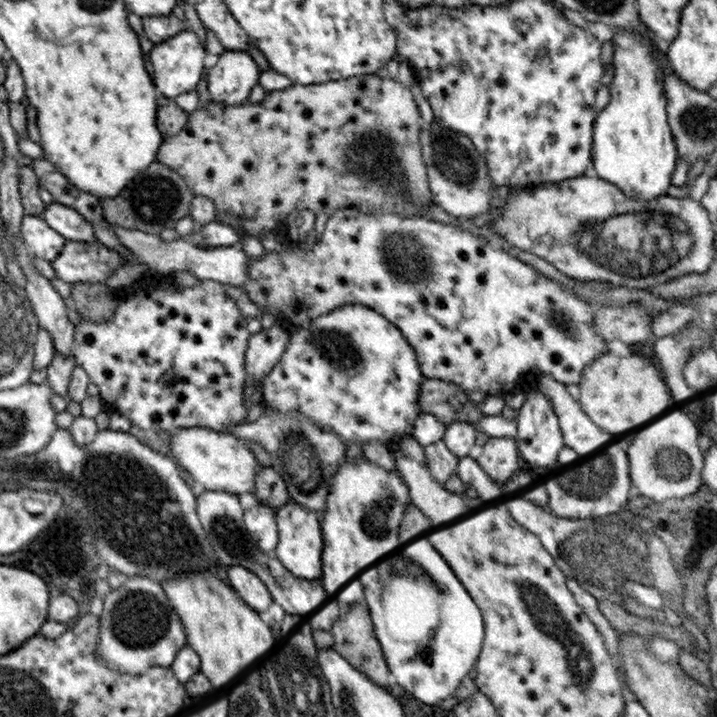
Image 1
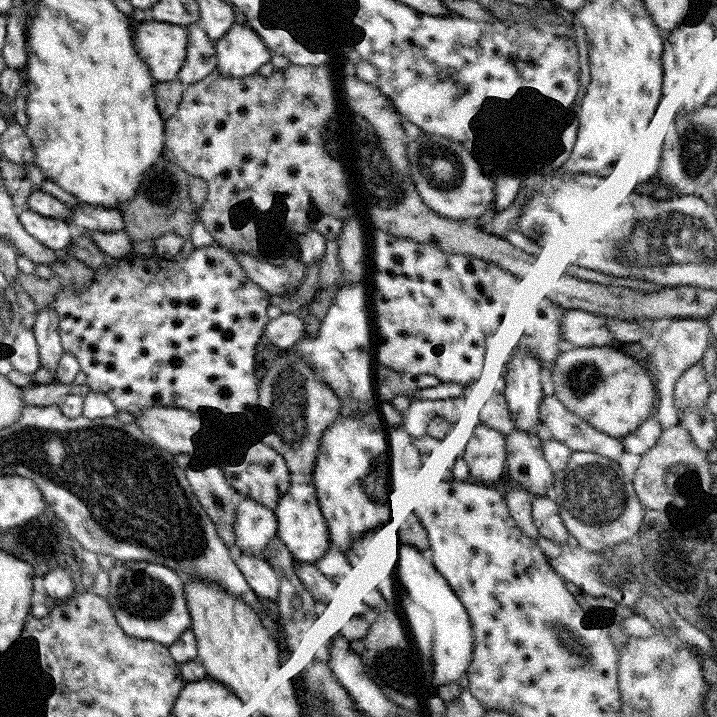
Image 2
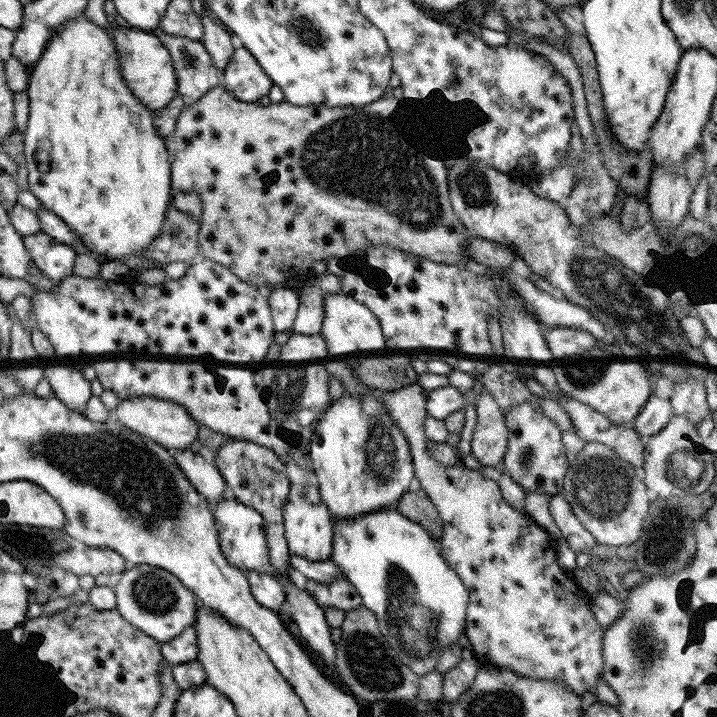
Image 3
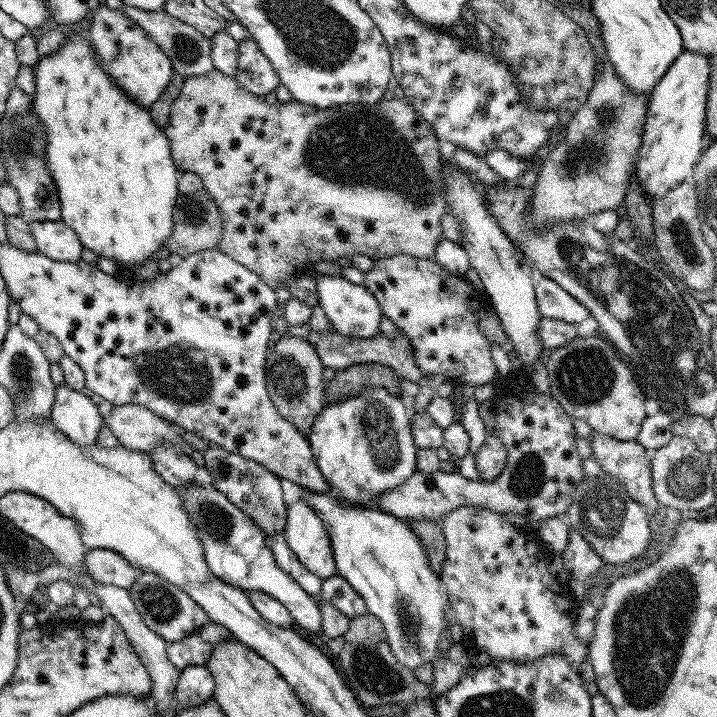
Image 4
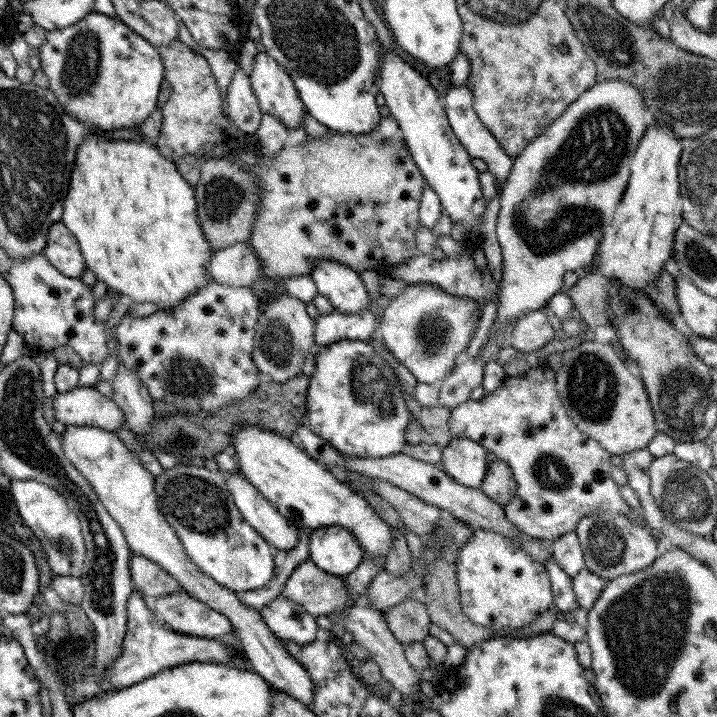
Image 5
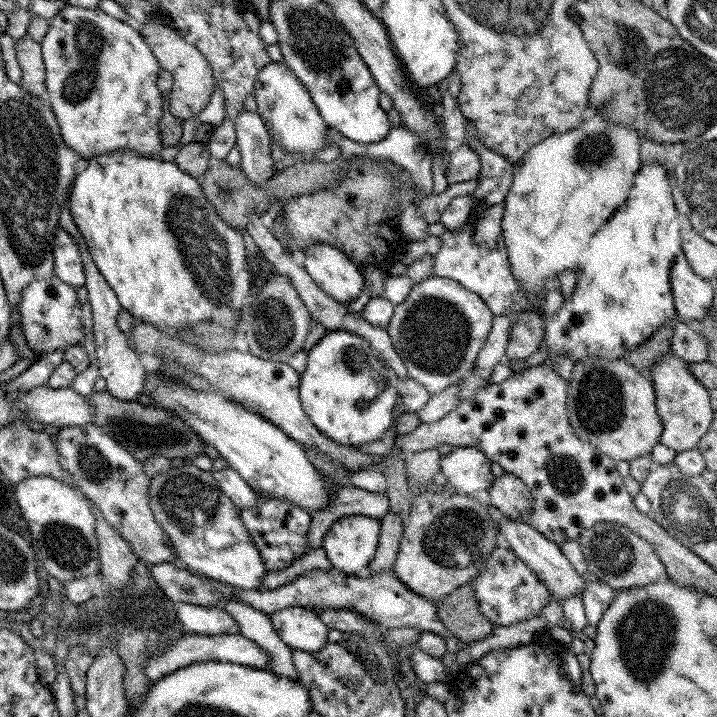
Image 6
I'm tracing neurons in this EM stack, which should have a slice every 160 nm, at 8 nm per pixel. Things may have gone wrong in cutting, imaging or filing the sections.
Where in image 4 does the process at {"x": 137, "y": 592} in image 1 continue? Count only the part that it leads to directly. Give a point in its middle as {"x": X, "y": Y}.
{"x": 165, "y": 608}

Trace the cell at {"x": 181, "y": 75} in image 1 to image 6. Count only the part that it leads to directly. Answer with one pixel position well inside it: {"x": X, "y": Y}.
{"x": 102, "y": 80}

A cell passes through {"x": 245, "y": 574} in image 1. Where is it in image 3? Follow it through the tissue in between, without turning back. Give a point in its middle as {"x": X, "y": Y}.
{"x": 265, "y": 589}

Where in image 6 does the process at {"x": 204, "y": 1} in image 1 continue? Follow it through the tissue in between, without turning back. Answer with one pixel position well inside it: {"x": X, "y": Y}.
{"x": 253, "y": 139}

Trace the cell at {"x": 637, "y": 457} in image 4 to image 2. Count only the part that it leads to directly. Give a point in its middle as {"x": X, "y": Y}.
{"x": 580, "y": 436}

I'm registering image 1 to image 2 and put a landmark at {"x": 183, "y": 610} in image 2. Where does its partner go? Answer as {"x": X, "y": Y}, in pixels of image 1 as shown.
{"x": 188, "y": 630}

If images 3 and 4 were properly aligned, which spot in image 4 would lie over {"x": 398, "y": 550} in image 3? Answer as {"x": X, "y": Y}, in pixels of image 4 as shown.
{"x": 397, "y": 559}

